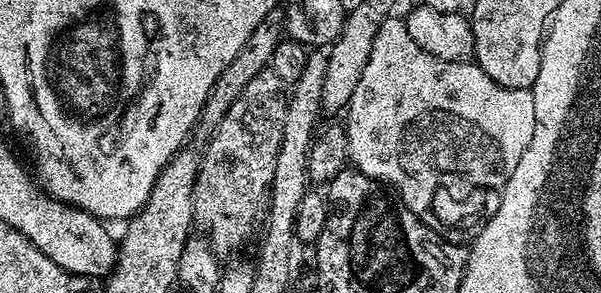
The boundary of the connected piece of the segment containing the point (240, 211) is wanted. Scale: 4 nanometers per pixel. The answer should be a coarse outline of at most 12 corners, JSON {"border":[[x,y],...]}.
{"border":[[257,73],[214,128],[195,223],[220,256],[260,230],[288,88]]}

